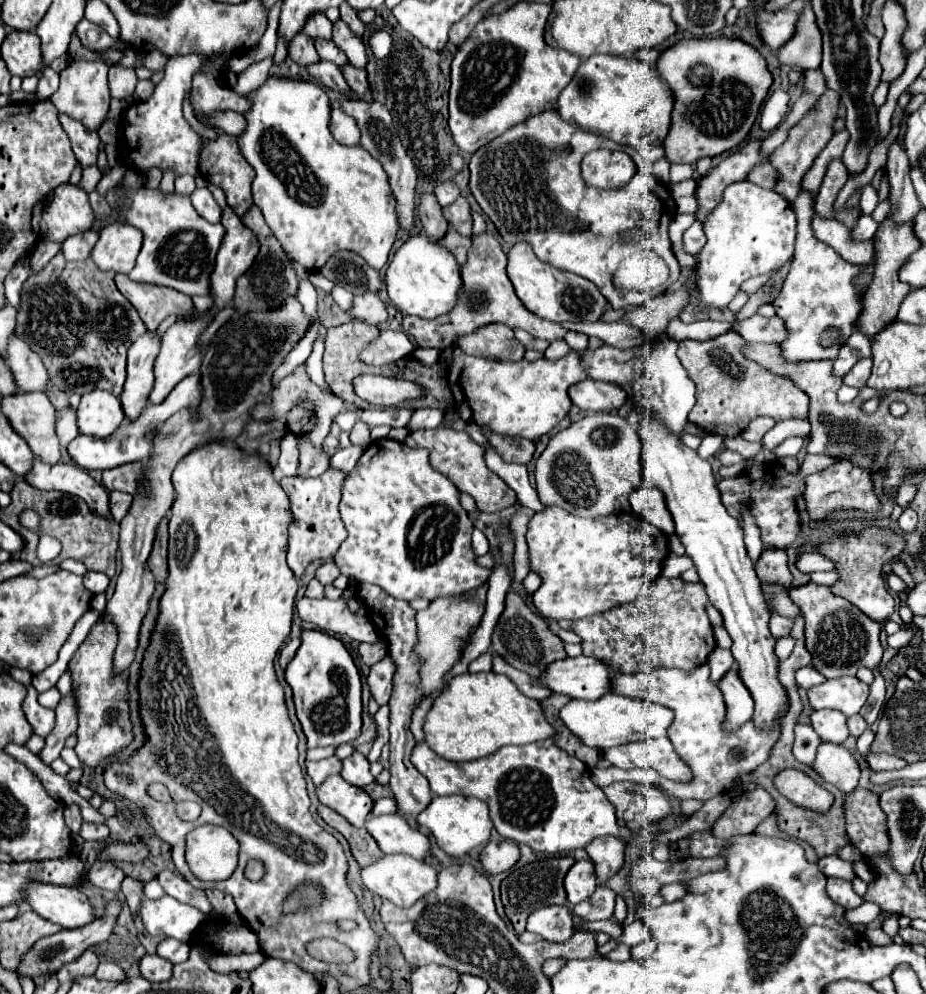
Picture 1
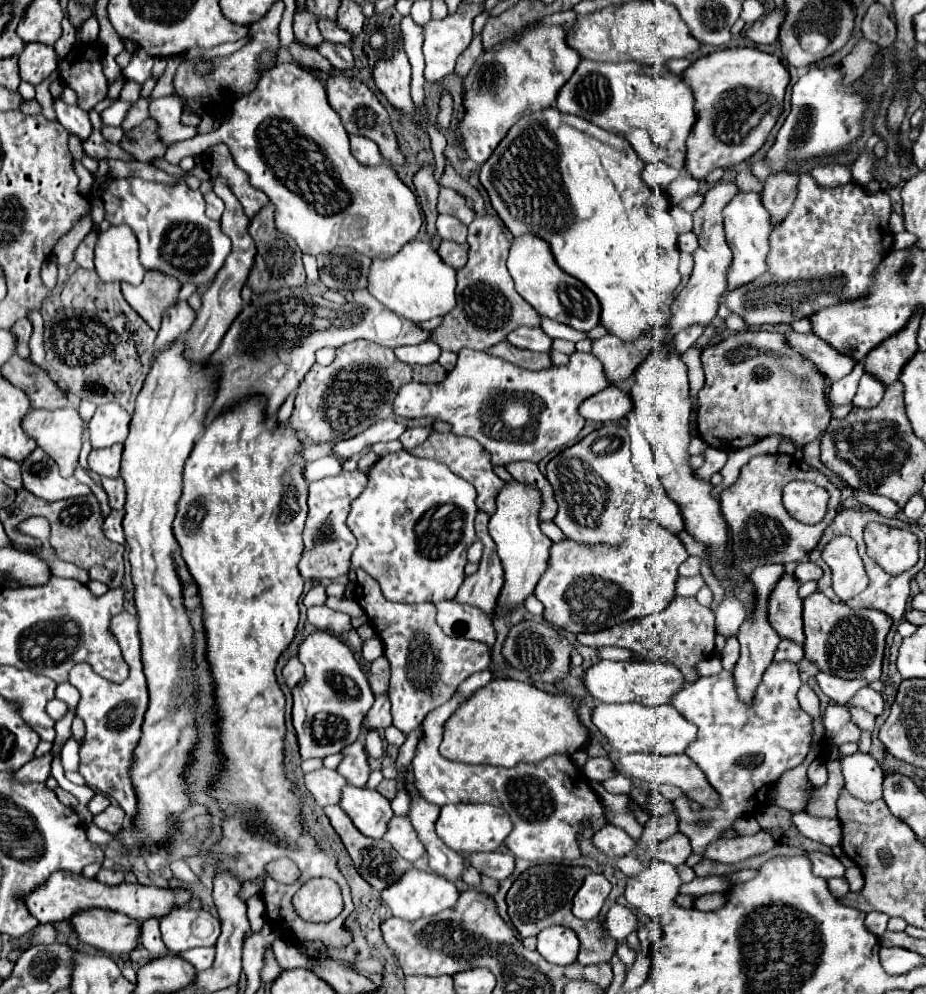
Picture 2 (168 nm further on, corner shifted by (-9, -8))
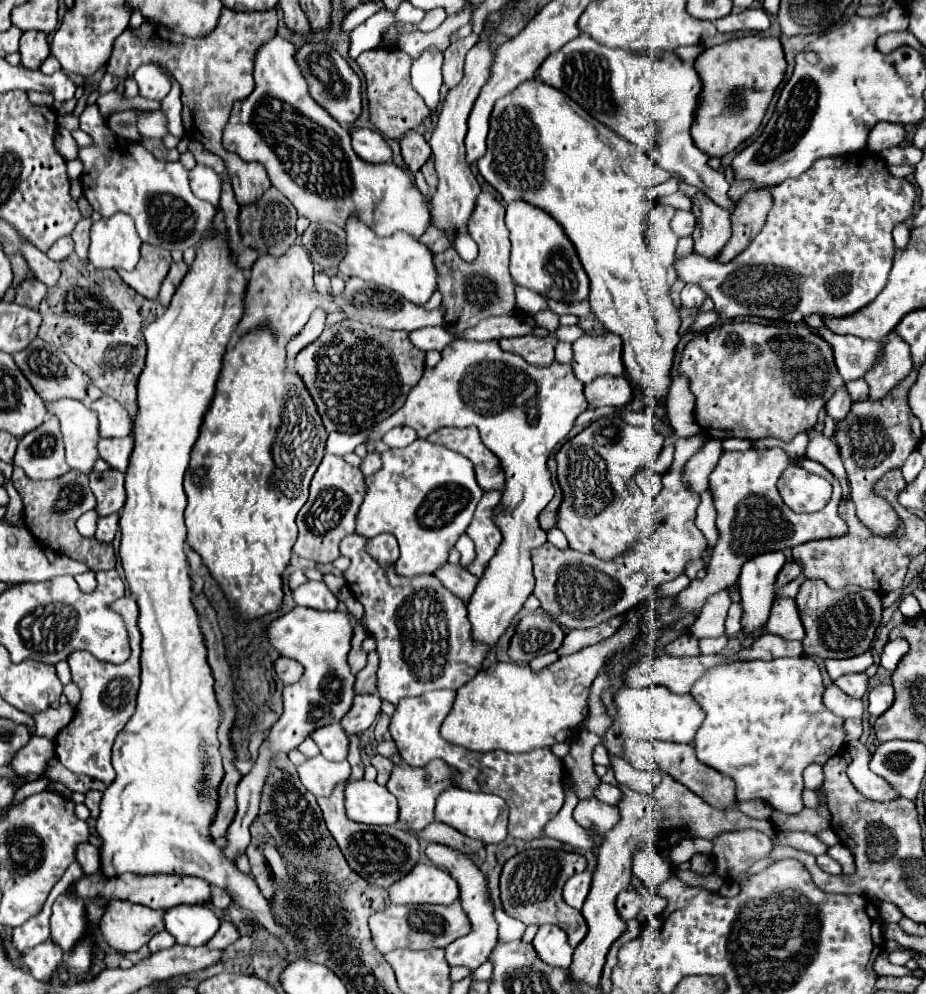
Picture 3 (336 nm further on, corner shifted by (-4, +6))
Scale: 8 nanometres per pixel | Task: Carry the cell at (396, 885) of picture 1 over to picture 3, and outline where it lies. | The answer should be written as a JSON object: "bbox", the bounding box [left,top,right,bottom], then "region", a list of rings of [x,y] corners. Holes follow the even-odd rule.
{"bbox":[388,863,458,905],"region":[[[418,863],[406,877],[394,883],[388,893],[390,901],[396,905],[450,905],[458,899],[458,883],[450,877],[448,871],[434,865]]]}

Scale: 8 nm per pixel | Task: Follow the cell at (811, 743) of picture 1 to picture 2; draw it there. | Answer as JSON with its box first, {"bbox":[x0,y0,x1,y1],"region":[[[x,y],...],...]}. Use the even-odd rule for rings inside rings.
{"bbox":[807,759,827,787],"region":[[[821,759],[813,761],[813,763],[809,765],[807,777],[809,777],[809,781],[811,781],[813,785],[817,785],[817,787],[825,785],[825,781],[827,781],[827,769],[825,769],[825,763],[823,763]]]}

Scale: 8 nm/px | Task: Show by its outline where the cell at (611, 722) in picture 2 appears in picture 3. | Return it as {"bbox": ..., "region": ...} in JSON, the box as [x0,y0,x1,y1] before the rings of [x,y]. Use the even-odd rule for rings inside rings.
{"bbox":[614,685,706,743],"region":[[[652,685],[646,689],[624,687],[616,693],[614,703],[618,709],[618,717],[624,719],[624,733],[646,741],[660,739],[674,743],[692,743],[706,717],[704,709],[694,701],[692,695],[676,695],[662,685]]]}

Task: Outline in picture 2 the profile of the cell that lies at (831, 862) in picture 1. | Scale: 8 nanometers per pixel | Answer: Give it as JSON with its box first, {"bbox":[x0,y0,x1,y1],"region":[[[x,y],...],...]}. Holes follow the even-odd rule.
{"bbox":[809,853,845,879],"region":[[[809,853],[809,859],[813,863],[813,873],[817,877],[823,877],[823,879],[845,877],[845,867],[837,857],[823,855],[823,853]]]}

